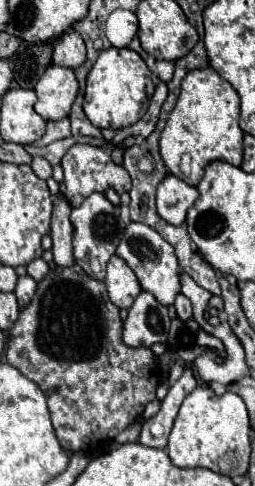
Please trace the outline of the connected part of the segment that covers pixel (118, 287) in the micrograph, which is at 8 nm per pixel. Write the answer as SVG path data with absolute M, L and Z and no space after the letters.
M113 256L107 264L107 278L105 278L109 298L119 308L129 308L133 300L139 296L141 286L137 282L137 276L133 270L121 260L119 256Z

